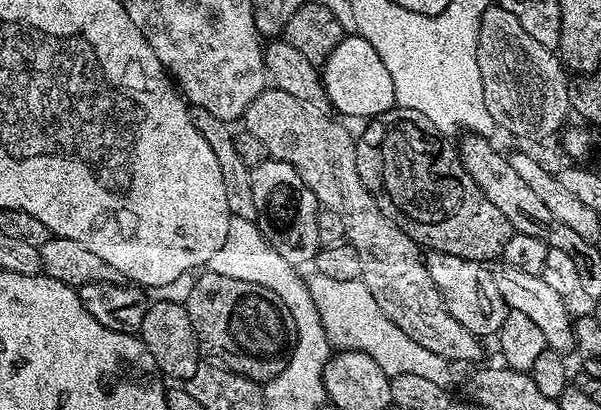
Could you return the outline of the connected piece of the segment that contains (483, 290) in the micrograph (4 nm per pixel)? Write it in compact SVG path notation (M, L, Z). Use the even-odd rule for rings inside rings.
M434 252L427 254L426 264L430 271L430 279L434 279L434 287L438 287L450 315L454 315L454 319L462 323L466 331L481 339L487 339L491 333L492 336L499 334L510 310L494 284L492 270L487 264L470 259L458 259L458 255Z

